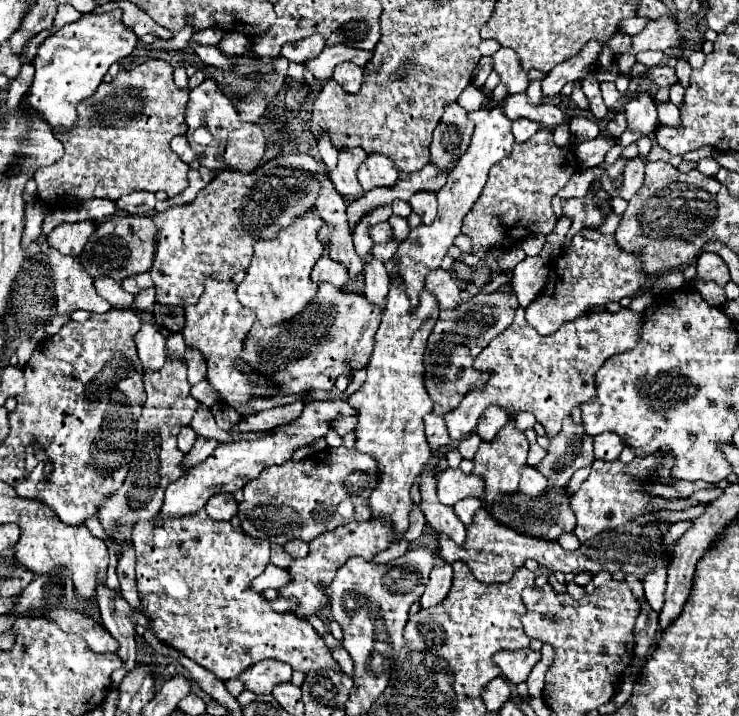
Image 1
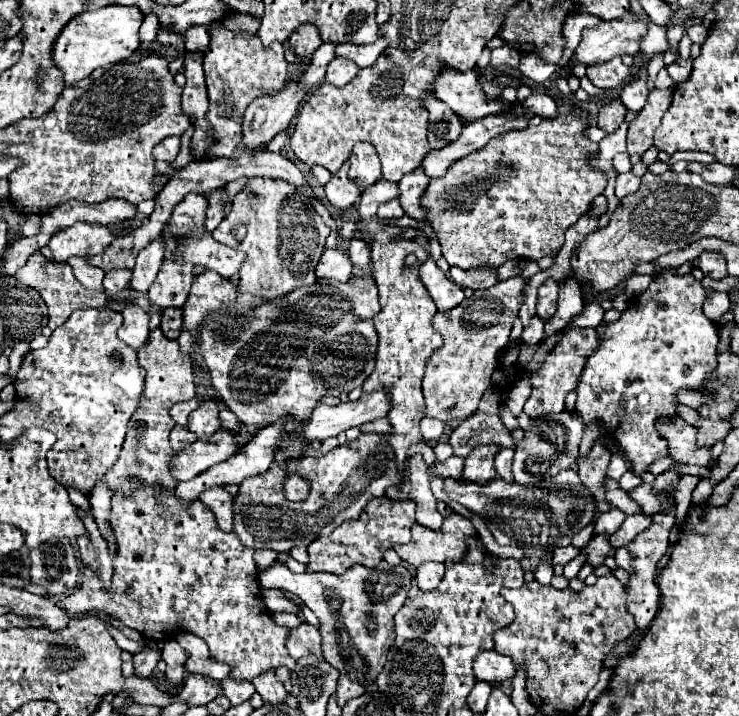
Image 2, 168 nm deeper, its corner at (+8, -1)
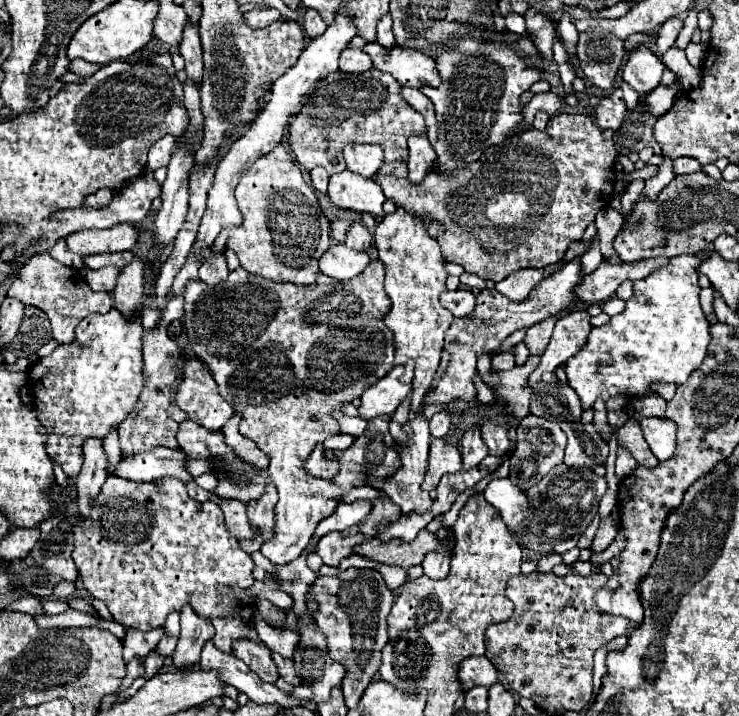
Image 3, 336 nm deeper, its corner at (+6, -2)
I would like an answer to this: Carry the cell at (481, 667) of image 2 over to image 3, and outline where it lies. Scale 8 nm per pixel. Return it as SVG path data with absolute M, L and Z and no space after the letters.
M486 656L466 658L458 666L458 680L462 682L462 690L468 692L474 686L488 688L490 684L494 684L498 680L498 674L496 674L494 664L490 664L490 660L486 660Z

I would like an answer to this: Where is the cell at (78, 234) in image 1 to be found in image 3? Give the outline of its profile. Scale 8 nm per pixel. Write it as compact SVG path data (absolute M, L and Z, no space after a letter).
M116 224L108 230L76 232L74 236L66 238L66 244L68 250L88 256L88 254L102 254L102 252L134 250L136 240L138 240L138 230L134 224Z

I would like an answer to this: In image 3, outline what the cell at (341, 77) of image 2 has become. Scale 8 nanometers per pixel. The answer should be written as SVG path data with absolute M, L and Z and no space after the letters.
M348 46L342 50L342 56L340 56L340 70L342 72L366 72L370 68L372 68L372 60L360 48Z

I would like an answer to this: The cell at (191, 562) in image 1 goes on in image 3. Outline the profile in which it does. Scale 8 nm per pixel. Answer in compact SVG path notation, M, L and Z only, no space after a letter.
M110 476L90 504L90 516L78 516L78 522L74 524L72 558L84 588L92 598L102 600L108 606L114 622L148 632L162 626L172 610L180 612L184 604L190 604L196 608L198 616L206 616L206 620L214 624L216 636L212 642L216 648L222 648L222 652L230 654L232 642L238 636L252 636L258 640L252 624L254 600L244 588L232 584L252 584L254 562L250 554L240 548L238 540L226 530L218 504L192 500L182 480L166 478L150 484L130 484L130 480L118 480L118 476Z

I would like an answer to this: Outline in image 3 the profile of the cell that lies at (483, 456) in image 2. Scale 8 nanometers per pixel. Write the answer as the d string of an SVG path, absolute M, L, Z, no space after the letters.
M472 426L470 430L464 432L464 436L460 440L460 454L464 460L464 470L478 466L488 456L488 448L486 448L486 444L482 444L478 426Z

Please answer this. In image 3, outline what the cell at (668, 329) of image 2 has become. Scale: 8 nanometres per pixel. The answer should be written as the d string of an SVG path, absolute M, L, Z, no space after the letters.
M694 254L676 256L646 278L634 280L634 294L626 300L624 312L612 316L608 324L592 328L586 344L566 360L566 378L578 394L582 410L590 410L596 398L652 394L652 382L684 384L702 364L710 344L710 324L698 302L700 262Z

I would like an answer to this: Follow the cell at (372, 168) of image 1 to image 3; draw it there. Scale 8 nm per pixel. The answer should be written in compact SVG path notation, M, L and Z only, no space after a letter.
M348 144L344 148L344 160L350 172L372 178L384 162L384 154L376 144Z

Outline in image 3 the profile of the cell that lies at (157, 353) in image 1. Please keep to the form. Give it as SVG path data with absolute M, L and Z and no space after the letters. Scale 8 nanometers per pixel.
M134 254L132 262L120 270L116 278L116 286L112 290L114 308L118 308L124 316L132 316L138 304L142 302L144 288L144 262Z

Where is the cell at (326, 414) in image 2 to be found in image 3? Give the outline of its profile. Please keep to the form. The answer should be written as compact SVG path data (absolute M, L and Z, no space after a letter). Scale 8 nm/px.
M406 362L396 366L388 376L378 380L374 388L368 388L362 396L362 404L358 408L360 418L370 420L374 416L392 416L398 404L408 396L412 390L414 378L414 364Z

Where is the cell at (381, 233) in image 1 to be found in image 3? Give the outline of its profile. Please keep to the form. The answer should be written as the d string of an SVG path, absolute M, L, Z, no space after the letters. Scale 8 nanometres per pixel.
M348 220L332 222L332 226L330 226L330 236L332 236L332 240L334 240L334 242L344 242L344 232L346 232L348 226L350 226Z

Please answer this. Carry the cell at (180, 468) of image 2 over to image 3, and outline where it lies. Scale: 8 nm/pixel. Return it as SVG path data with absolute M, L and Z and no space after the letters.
M154 448L124 456L116 466L112 466L112 474L132 482L154 482L164 476L174 476L182 482L188 482L192 476L186 472L186 458L188 456L178 450Z

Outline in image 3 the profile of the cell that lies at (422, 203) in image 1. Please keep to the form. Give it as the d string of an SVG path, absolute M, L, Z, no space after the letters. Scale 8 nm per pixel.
M412 134L408 138L408 178L418 182L422 180L422 176L428 174L428 168L434 164L436 160L436 152L432 148L432 144L428 142L426 134Z

